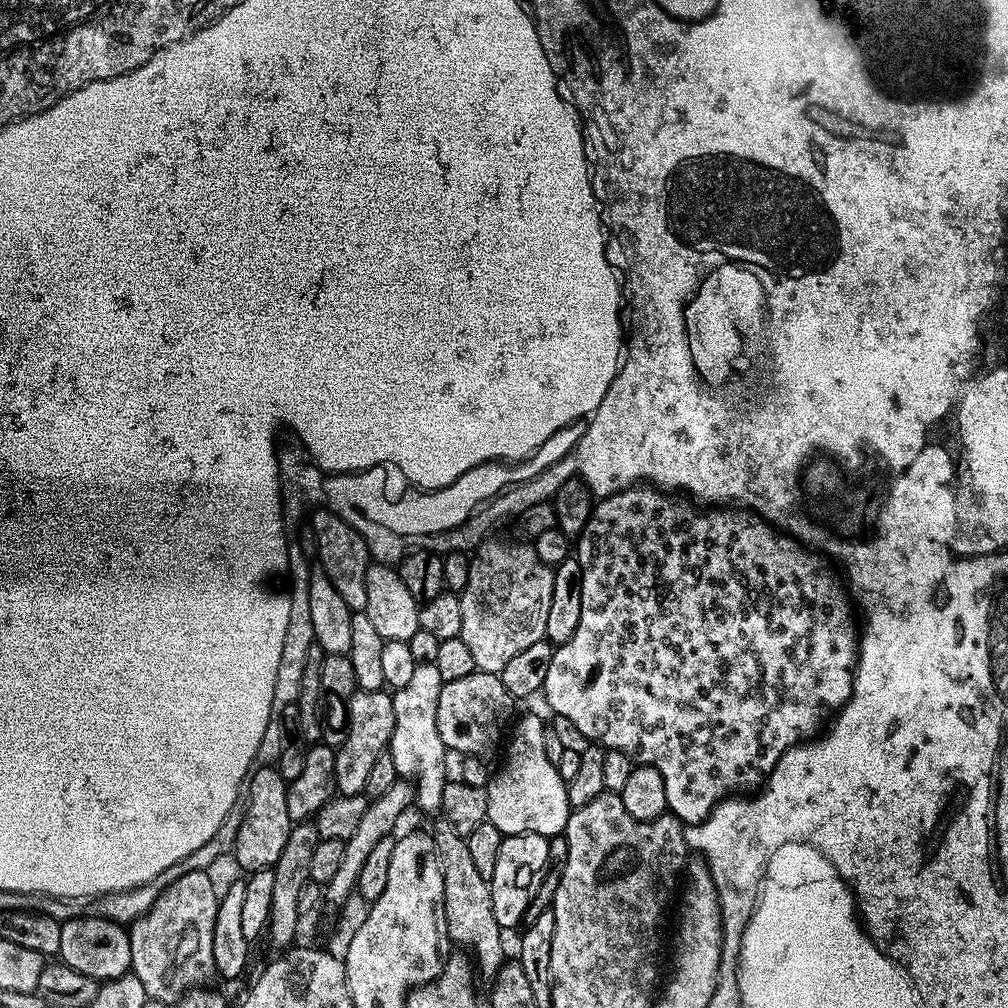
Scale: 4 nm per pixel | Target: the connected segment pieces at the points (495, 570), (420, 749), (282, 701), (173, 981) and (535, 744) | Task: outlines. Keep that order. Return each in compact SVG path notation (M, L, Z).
M504 540L481 543L470 560L470 578L466 578L466 586L458 594L462 602L459 637L466 642L481 672L500 674L510 658L545 639L550 598L554 598L554 571L538 558L531 543L524 543L507 544Z
M417 664L414 675L407 685L391 693L394 702L394 734L390 738L387 751L394 758L397 777L414 785L414 804L424 812L441 811L440 803L446 777L444 777L444 756L446 749L442 734L438 734L438 694L444 685L442 674L438 674L435 664Z
M305 551L289 552L288 576L290 577L290 622L286 625L286 638L282 642L282 658L278 658L278 678L274 678L274 702L270 722L266 722L266 734L262 734L262 742L258 746L256 764L260 766L275 765L282 754L286 737L284 737L284 711L295 705L302 690L302 674L306 670L306 658L310 654L312 627L310 626L310 594L308 593L308 574L310 565Z
M207 871L179 874L169 879L160 889L160 897L150 906L145 916L139 916L130 925L130 958L132 959L131 975L142 982L150 1000L157 1000L166 1006L175 1004L191 988L207 985L211 976L217 975L214 962L214 918L218 914L218 888L212 885Z
M524 716L518 720L515 721L516 729L515 724L511 729L512 741L508 744L504 765L497 772L495 769L488 782L487 821L496 826L503 837L514 834L559 836L570 811L567 783L561 778L559 767L546 758L545 721L536 716Z

